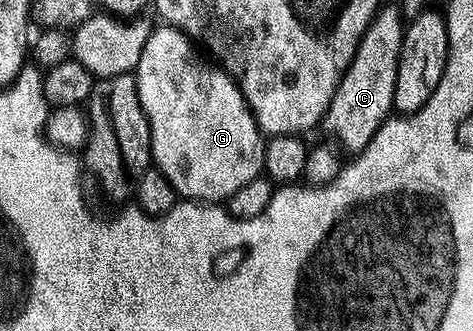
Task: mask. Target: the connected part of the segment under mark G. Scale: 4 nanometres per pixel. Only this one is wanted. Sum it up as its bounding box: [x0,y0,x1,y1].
[134,25,265,204]

